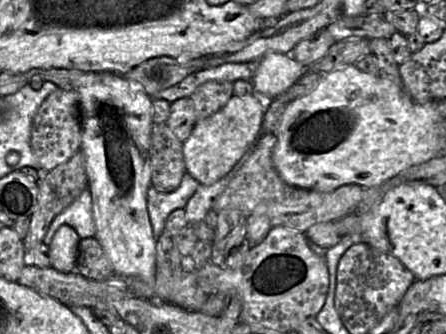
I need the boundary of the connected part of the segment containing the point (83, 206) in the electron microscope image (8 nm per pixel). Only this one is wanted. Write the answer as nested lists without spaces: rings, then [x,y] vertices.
[[[89,188],[84,189],[77,199],[53,219],[43,239],[46,245],[51,244],[56,231],[63,224],[74,228],[80,239],[95,237],[96,226]]]

